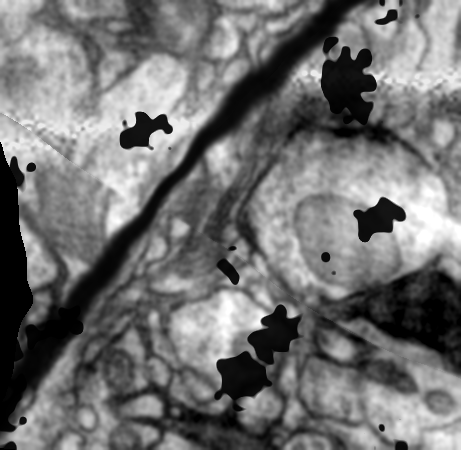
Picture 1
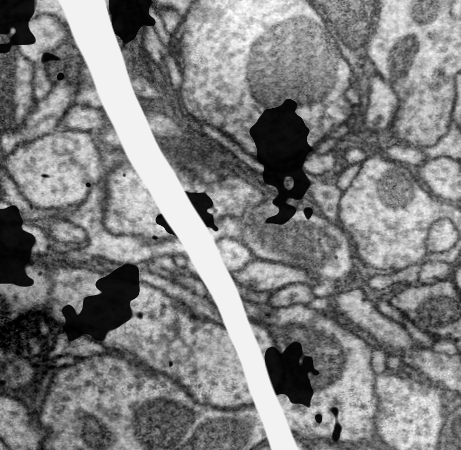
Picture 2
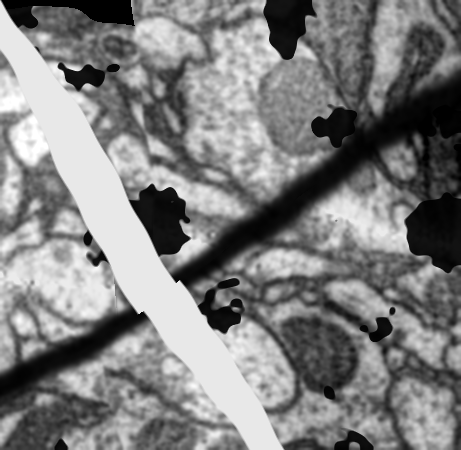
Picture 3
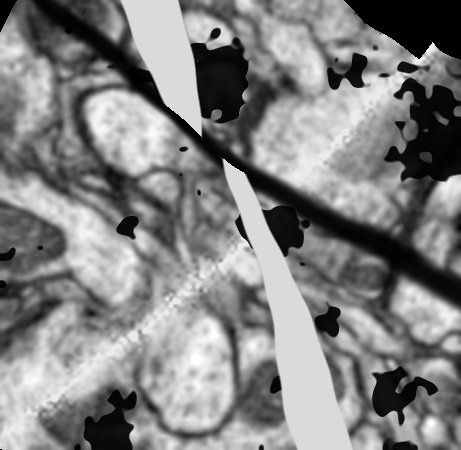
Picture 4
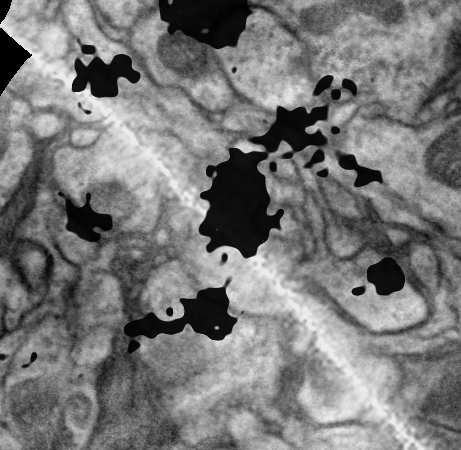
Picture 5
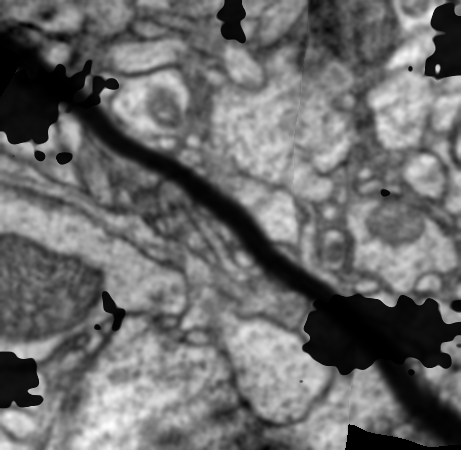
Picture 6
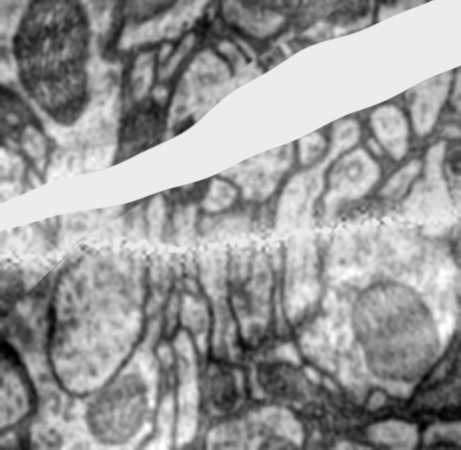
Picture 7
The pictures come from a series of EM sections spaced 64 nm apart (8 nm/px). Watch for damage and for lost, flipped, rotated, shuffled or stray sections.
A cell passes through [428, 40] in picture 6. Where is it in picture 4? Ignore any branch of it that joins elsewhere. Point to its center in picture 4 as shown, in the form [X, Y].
[453, 189]

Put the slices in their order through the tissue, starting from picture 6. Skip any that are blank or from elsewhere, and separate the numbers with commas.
6, 5, 4, 7, 3, 2, 1

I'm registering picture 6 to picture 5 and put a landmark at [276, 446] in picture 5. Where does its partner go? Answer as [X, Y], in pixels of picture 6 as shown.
[204, 42]

